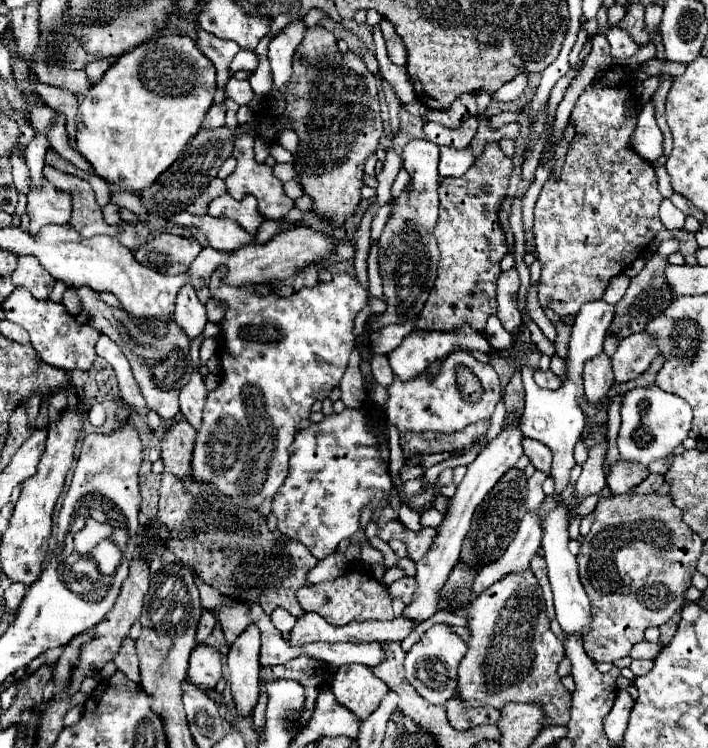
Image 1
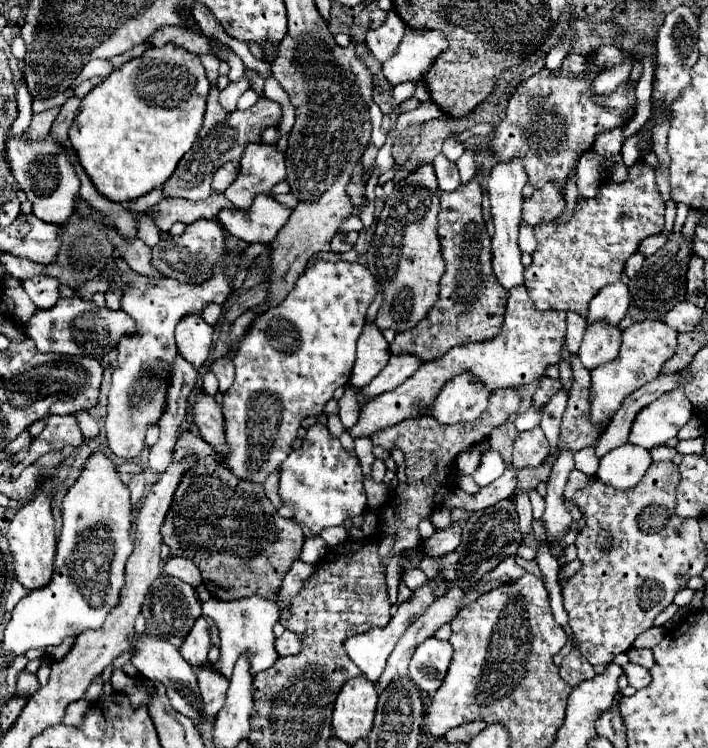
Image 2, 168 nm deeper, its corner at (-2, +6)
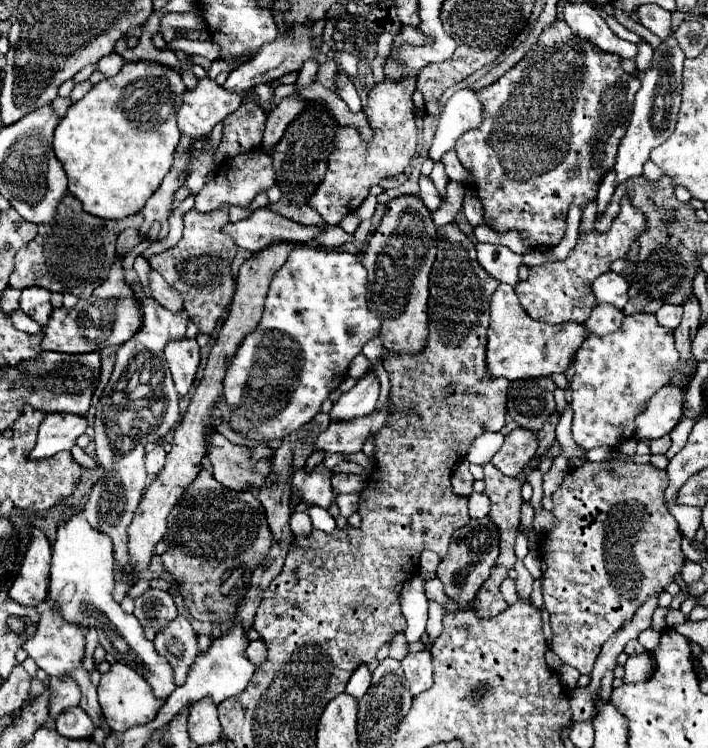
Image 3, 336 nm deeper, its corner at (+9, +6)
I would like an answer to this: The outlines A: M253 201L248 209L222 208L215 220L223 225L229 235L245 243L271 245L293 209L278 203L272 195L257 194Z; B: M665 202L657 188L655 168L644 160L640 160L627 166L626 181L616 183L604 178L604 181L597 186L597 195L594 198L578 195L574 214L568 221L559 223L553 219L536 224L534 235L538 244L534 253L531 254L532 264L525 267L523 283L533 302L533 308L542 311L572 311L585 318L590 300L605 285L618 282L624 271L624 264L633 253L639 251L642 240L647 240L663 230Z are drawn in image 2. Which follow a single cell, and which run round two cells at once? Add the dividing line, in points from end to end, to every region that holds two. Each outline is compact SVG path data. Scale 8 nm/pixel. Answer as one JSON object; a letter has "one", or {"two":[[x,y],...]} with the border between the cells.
{"A":"one","B":"one"}

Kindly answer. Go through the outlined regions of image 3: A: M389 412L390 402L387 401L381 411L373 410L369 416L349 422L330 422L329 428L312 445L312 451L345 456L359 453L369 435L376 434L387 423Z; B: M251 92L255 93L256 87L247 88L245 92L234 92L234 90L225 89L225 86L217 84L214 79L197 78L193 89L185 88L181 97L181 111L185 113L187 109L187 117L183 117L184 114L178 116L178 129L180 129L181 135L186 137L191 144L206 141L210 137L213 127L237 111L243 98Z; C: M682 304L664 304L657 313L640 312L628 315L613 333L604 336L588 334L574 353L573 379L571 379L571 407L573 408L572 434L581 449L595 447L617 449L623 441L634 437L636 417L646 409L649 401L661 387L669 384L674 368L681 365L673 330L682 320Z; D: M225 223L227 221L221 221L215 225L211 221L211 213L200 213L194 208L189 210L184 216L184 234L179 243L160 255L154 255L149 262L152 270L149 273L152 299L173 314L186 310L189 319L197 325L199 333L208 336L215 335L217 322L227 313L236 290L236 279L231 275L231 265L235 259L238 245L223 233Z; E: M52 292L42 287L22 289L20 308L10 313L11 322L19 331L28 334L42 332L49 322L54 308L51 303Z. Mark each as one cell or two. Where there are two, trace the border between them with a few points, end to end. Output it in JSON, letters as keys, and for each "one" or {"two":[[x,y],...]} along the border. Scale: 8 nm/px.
{"A":"one","B":"one","C":{"two":[[656,313],[656,320],[663,327],[672,330]]},"D":{"two":[[152,270],[154,269],[180,294],[184,309]]},"E":{"two":[[20,307],[30,317],[41,328]]}}

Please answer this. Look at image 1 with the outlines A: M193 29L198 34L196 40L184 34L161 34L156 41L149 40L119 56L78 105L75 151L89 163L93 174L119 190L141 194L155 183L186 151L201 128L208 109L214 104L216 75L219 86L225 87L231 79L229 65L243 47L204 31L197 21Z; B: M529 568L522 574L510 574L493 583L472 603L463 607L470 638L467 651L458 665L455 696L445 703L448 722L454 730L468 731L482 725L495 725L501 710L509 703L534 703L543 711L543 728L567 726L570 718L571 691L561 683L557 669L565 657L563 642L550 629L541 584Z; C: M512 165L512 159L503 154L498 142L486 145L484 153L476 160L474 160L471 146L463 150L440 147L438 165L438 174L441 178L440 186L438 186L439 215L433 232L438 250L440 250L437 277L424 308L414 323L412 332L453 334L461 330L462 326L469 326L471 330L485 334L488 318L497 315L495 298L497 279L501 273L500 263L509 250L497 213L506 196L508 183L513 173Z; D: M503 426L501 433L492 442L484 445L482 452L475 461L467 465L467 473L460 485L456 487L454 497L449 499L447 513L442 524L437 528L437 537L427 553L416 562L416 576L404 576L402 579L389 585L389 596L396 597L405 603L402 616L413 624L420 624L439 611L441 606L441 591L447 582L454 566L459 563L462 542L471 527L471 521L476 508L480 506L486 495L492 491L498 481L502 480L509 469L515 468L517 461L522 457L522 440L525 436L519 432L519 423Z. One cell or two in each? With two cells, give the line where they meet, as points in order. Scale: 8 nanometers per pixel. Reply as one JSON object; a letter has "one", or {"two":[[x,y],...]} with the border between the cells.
{"A":{"two":[[196,40],[195,46],[213,64],[216,74]]},"B":{"two":[[455,696],[468,708],[487,705],[493,709],[500,710]]},"C":{"two":[[475,160],[463,174],[456,177],[441,178]]},"D":{"two":[[415,578],[415,587],[410,602],[405,604]]}}

